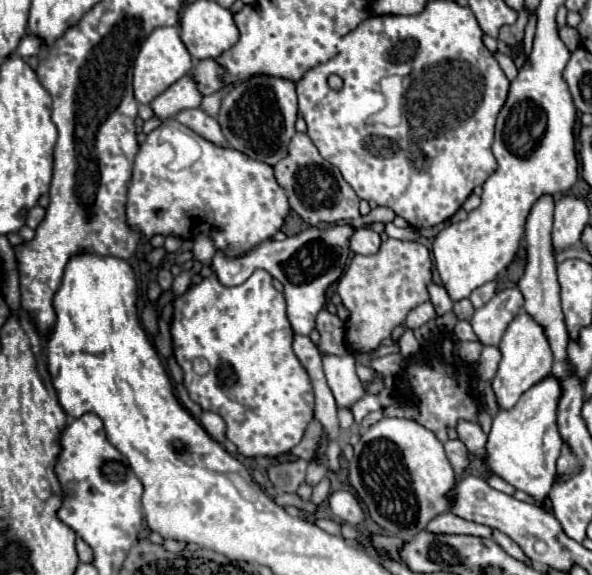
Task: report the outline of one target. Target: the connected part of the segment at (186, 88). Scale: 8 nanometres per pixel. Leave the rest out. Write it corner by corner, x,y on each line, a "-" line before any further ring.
186,74
176,84
172,84
172,88
168,88
156,100
152,100
150,106
158,118
166,120
180,110
200,108
200,102
202,102
202,94
198,90
198,82
194,80
192,74

